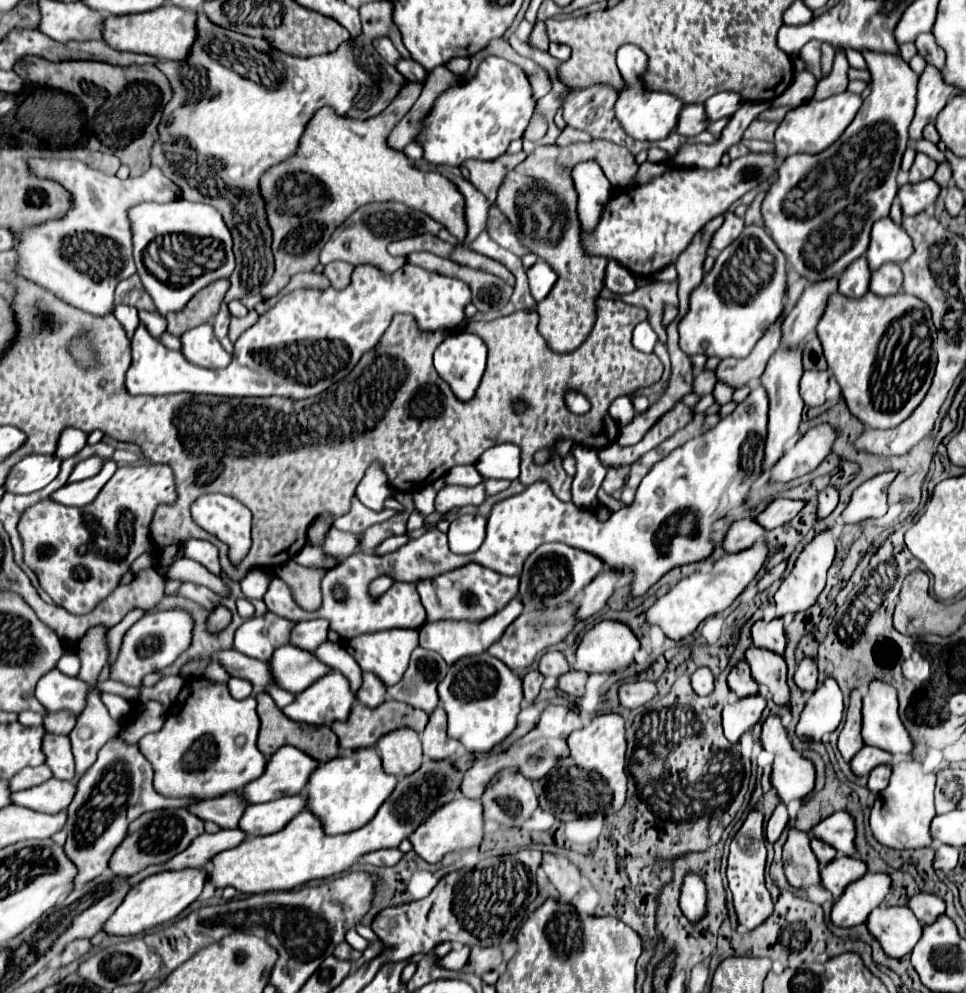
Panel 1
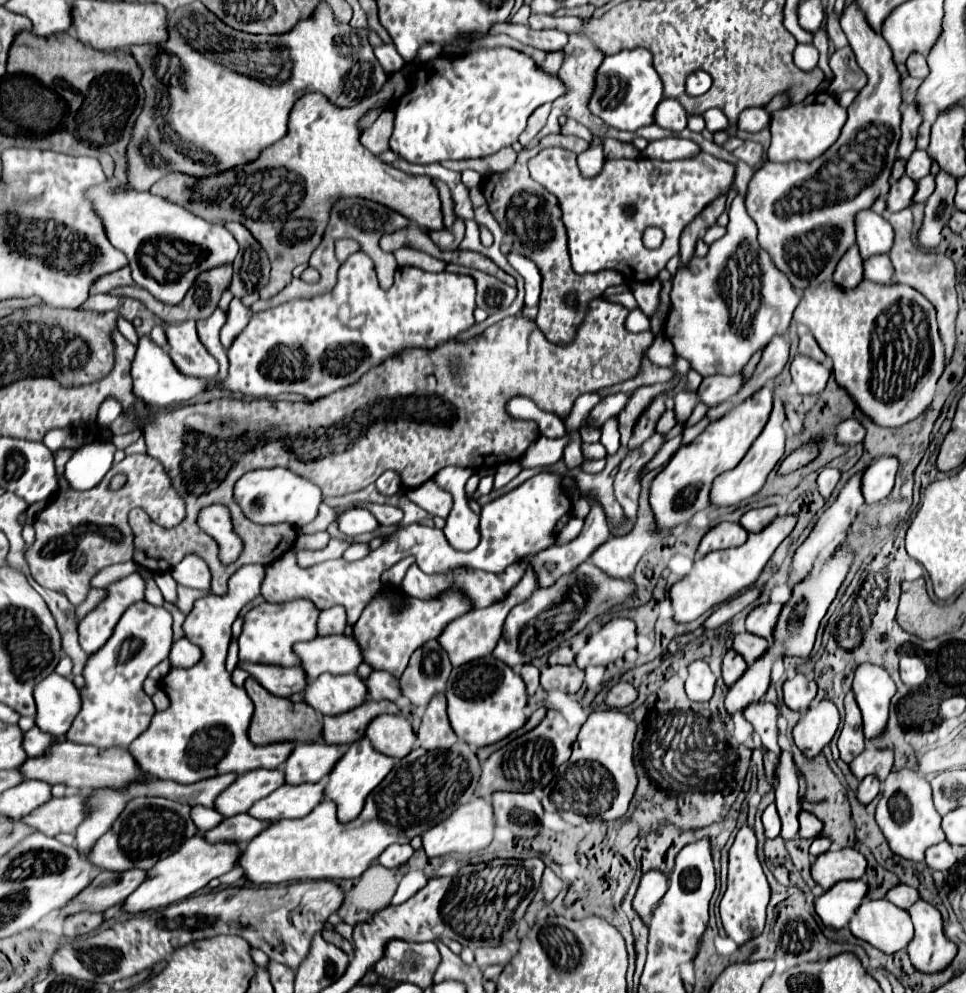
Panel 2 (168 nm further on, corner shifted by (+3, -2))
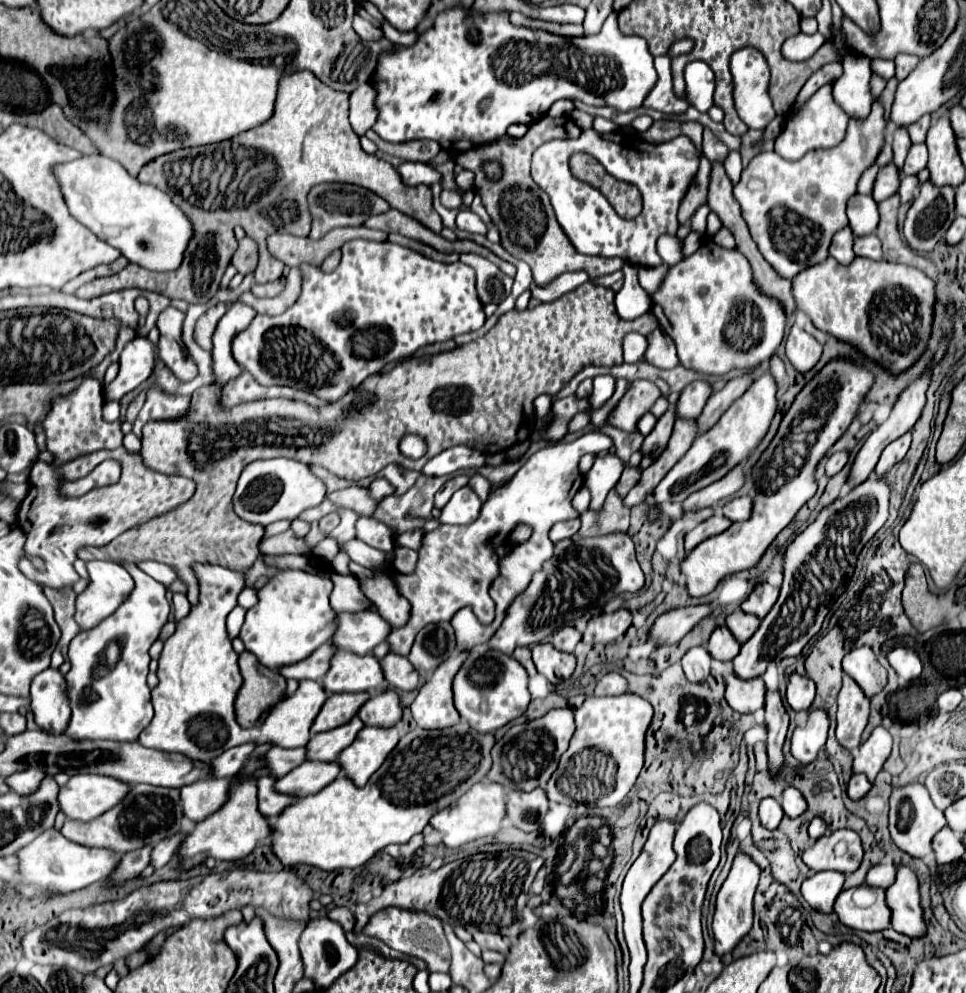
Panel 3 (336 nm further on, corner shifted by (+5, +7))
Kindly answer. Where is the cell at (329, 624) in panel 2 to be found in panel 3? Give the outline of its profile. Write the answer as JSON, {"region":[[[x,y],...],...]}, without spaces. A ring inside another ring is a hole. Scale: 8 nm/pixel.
{"region":[[[333,572],[331,580],[335,582],[331,592],[331,606],[335,612],[361,612],[373,606],[373,602],[363,594],[355,576],[341,576]]]}

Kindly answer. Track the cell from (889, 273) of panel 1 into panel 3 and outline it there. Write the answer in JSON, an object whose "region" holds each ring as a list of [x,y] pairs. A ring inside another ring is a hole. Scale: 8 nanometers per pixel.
{"region":[[[875,234],[855,236],[853,252],[855,252],[857,256],[865,256],[865,258],[871,258],[871,260],[881,260],[881,258],[883,258],[881,242],[877,240],[877,236],[875,236]]]}

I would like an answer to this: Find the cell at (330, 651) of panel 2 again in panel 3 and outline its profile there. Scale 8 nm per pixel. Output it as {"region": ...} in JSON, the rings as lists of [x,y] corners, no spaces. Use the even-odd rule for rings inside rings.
{"region":[[[365,610],[357,614],[339,614],[337,632],[333,636],[333,644],[337,648],[349,648],[357,654],[369,654],[377,644],[387,640],[393,626],[377,612]]]}

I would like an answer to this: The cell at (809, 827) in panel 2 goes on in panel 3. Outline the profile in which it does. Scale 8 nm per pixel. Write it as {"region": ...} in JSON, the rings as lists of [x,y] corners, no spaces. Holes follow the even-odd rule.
{"region":[[[787,786],[783,790],[783,800],[781,800],[781,806],[785,810],[785,814],[789,818],[797,818],[799,812],[805,812],[805,798],[801,796],[801,792],[793,786]]]}

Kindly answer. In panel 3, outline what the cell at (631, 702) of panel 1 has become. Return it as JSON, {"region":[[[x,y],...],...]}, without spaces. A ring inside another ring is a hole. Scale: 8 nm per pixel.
{"region":[[[609,672],[597,682],[593,694],[595,696],[617,696],[621,692],[627,692],[627,680],[617,672]]]}

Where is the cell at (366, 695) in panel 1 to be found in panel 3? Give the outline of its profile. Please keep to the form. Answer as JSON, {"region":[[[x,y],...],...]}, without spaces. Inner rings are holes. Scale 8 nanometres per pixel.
{"region":[[[387,654],[383,660],[383,672],[385,672],[385,680],[399,688],[399,690],[415,690],[419,688],[419,672],[413,668],[413,664],[409,662],[407,656],[399,656],[399,654]]]}

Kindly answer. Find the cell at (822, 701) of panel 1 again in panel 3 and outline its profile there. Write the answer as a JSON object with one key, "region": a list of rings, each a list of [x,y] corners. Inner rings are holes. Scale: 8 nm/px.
{"region":[[[815,710],[809,714],[807,724],[803,728],[797,728],[791,738],[791,754],[801,764],[809,764],[817,760],[819,750],[823,750],[827,742],[827,730],[829,730],[829,718],[825,710]]]}

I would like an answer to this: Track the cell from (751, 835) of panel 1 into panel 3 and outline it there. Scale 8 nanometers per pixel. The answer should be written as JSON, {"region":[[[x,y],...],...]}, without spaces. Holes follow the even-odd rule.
{"region":[[[739,852],[727,880],[723,882],[723,886],[717,894],[717,906],[715,906],[715,914],[713,914],[715,954],[723,956],[723,954],[731,952],[739,944],[739,940],[749,932],[749,928],[753,924],[753,896],[755,896],[757,880],[759,880],[759,866],[753,860],[749,860],[749,856]]]}

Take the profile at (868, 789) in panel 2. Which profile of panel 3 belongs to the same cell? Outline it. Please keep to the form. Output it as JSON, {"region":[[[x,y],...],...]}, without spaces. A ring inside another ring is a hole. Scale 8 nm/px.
{"region":[[[853,774],[847,784],[847,796],[851,800],[859,800],[869,792],[869,788],[871,788],[871,782],[867,780],[865,774]]]}

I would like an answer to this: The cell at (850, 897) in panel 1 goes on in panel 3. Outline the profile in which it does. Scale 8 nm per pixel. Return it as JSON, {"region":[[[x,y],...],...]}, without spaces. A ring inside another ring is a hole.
{"region":[[[817,872],[801,884],[801,896],[811,908],[829,914],[833,912],[835,898],[843,890],[843,880],[845,876],[839,872]]]}

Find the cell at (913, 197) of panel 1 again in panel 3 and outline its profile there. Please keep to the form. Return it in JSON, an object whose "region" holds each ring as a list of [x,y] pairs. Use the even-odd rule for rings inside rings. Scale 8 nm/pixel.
{"region":[[[893,162],[887,164],[887,166],[883,166],[883,168],[879,170],[877,178],[875,178],[875,184],[873,184],[873,192],[871,192],[873,200],[875,200],[875,202],[881,202],[881,200],[885,200],[889,194],[895,194],[897,188],[899,188],[899,178],[901,178],[901,176],[899,176],[897,170],[893,168]]]}

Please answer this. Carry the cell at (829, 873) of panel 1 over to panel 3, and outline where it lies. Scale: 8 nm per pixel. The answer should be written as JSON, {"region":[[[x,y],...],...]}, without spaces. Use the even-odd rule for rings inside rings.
{"region":[[[845,828],[833,834],[821,836],[803,852],[803,862],[813,872],[835,870],[841,874],[851,874],[859,868],[863,858],[863,848],[857,832]]]}

